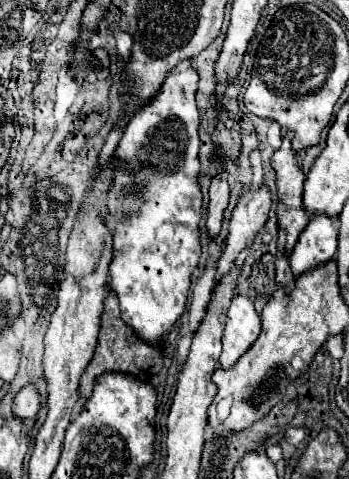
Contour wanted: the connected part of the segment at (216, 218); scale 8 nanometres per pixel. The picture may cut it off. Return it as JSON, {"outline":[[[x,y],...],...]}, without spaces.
{"outline":[[[221,170],[219,174],[213,176],[211,188],[209,188],[209,218],[207,218],[207,230],[209,236],[215,238],[221,230],[221,220],[223,220],[223,210],[227,208],[229,202],[229,172]]]}

